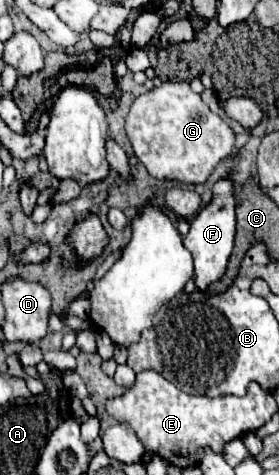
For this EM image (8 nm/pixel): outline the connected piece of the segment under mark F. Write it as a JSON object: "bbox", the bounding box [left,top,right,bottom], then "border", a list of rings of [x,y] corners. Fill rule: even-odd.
{"bbox":[184,178,236,290],"border":[[[222,178],[212,188],[212,200],[196,214],[196,218],[190,222],[190,232],[184,238],[184,246],[190,250],[194,258],[196,268],[196,288],[208,290],[208,286],[222,278],[228,258],[232,254],[234,246],[234,232],[236,232],[236,216],[234,216],[234,182],[228,178]]]}

